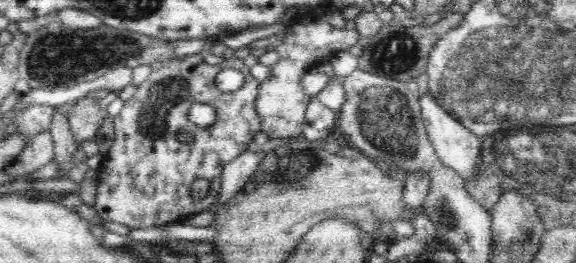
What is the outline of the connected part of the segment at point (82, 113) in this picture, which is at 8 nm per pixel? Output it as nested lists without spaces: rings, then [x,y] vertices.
[[[87,94],[77,101],[68,114],[68,121],[78,144],[82,144],[85,140],[94,140],[104,117],[98,100],[92,94]]]

